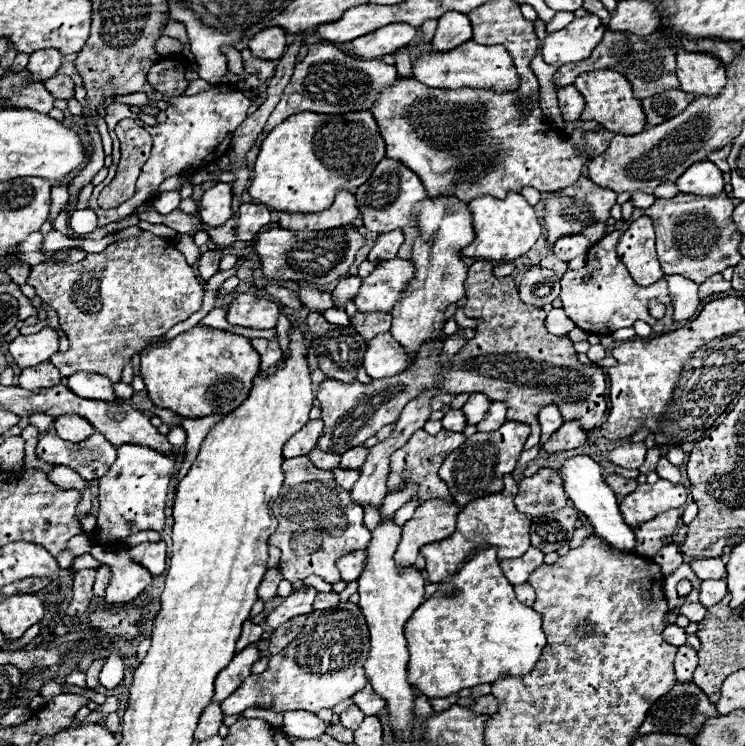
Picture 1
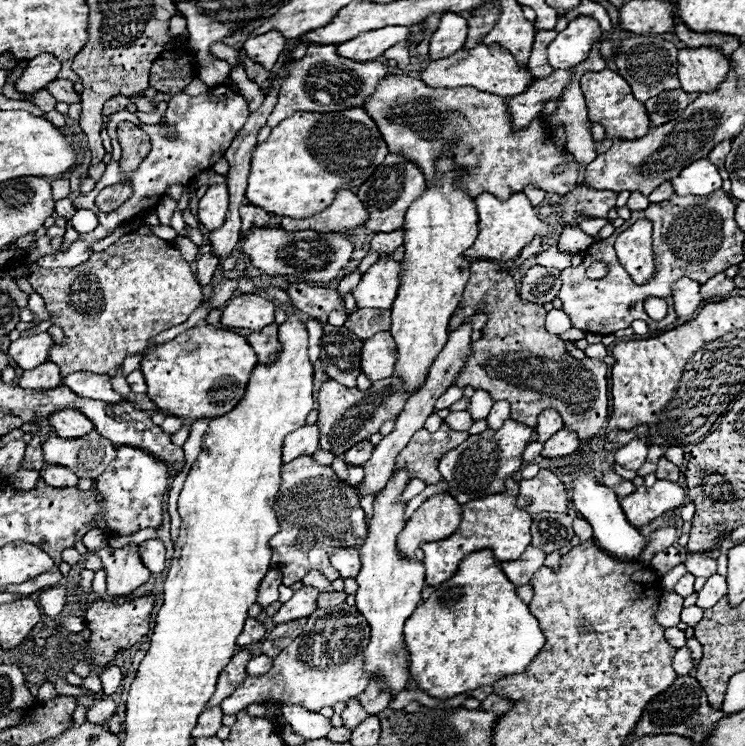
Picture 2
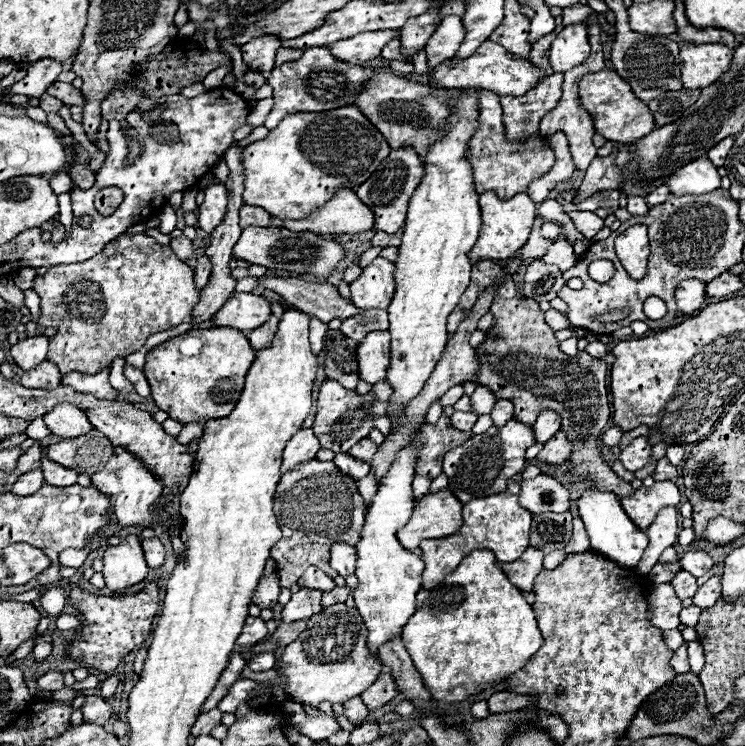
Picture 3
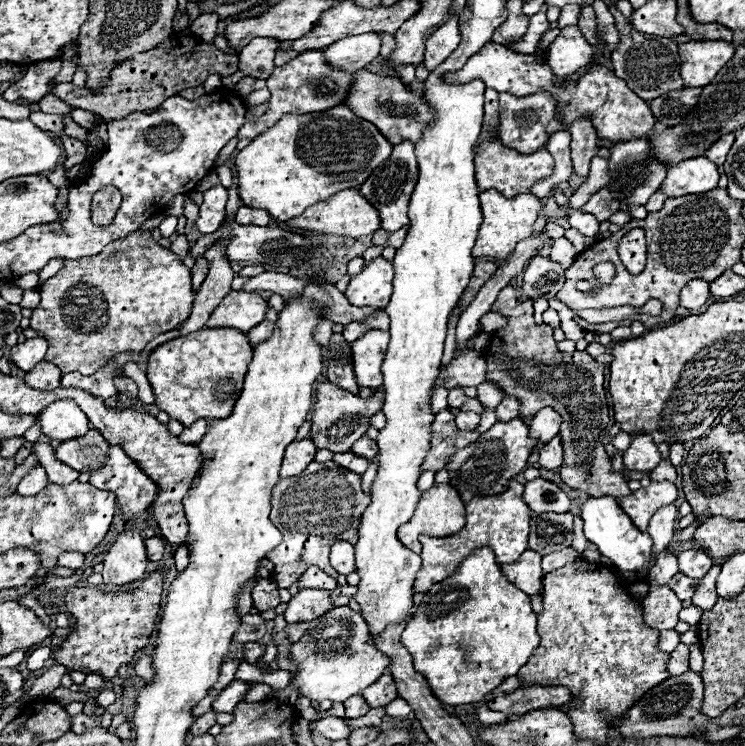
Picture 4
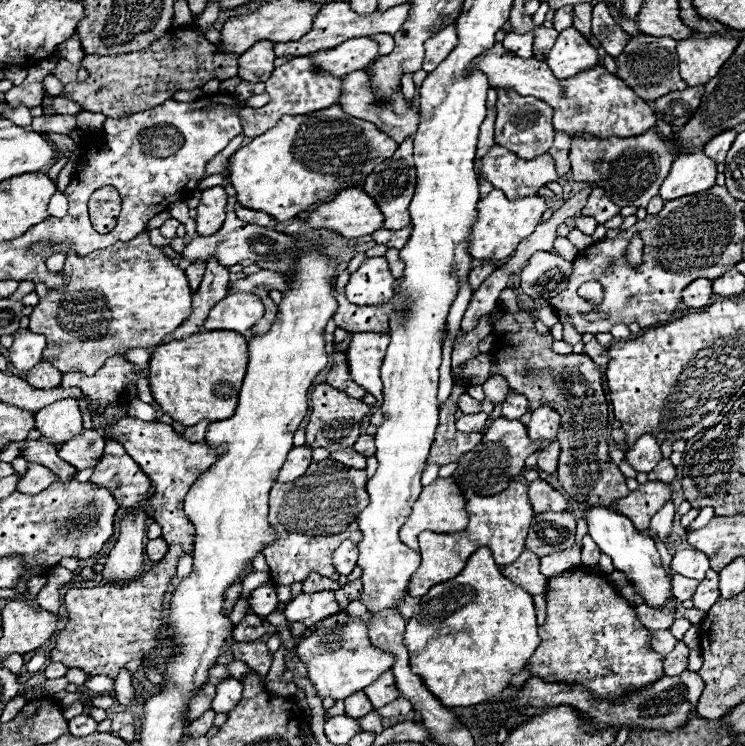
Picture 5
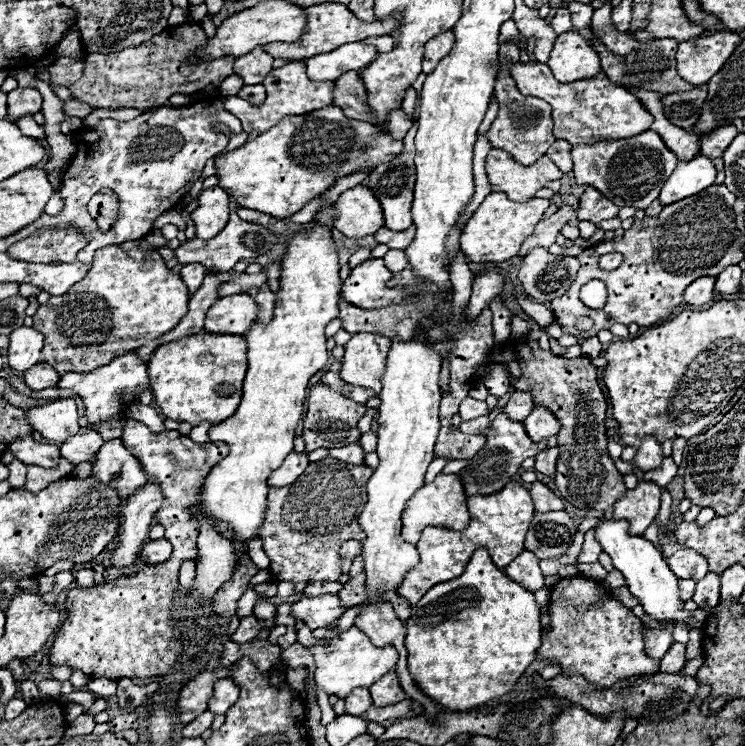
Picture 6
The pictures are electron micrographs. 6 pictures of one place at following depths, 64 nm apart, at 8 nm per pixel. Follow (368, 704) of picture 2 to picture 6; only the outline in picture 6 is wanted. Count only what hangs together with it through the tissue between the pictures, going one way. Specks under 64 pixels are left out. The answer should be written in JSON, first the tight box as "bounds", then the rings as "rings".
{"bounds":[368,672,406,706],"rings":[[[388,672],[384,678],[380,678],[376,684],[372,684],[368,690],[370,690],[374,706],[388,706],[388,704],[396,704],[406,698],[404,690],[398,684],[396,672]]]}

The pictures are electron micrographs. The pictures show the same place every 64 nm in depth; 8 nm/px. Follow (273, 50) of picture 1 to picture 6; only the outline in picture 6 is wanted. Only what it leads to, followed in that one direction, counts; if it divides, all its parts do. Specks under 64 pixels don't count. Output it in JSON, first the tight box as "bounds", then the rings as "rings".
{"bounds":[234,48,272,84],"rings":[[[254,48],[252,52],[236,58],[234,74],[238,74],[244,84],[260,84],[272,70],[272,56],[266,50]]]}

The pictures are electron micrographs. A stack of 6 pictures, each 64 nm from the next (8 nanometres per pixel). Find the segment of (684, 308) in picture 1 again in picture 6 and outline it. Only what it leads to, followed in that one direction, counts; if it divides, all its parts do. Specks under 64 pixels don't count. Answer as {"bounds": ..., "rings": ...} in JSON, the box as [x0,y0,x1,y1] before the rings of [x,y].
{"bounds":[684,276,714,306],"rings":[[[702,276],[694,280],[686,292],[684,292],[684,302],[692,306],[706,306],[714,298],[714,278],[712,276]]]}

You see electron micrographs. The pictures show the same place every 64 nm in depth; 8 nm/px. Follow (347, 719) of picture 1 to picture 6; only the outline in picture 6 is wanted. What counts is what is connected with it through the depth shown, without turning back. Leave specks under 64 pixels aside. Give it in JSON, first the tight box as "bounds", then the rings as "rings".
{"bounds":[344,688,372,716],"rings":[[[356,688],[356,692],[348,694],[344,700],[346,700],[346,714],[352,714],[352,716],[364,716],[366,710],[372,706],[368,688]]]}

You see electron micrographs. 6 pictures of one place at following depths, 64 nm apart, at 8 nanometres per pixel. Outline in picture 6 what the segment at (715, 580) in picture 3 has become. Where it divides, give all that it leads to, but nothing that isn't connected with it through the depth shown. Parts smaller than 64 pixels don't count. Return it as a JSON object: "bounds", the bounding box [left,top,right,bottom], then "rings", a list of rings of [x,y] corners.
{"bounds":[692,572,720,610],"rings":[[[708,572],[706,578],[698,580],[692,600],[704,610],[714,608],[720,602],[720,576],[714,572]]]}

